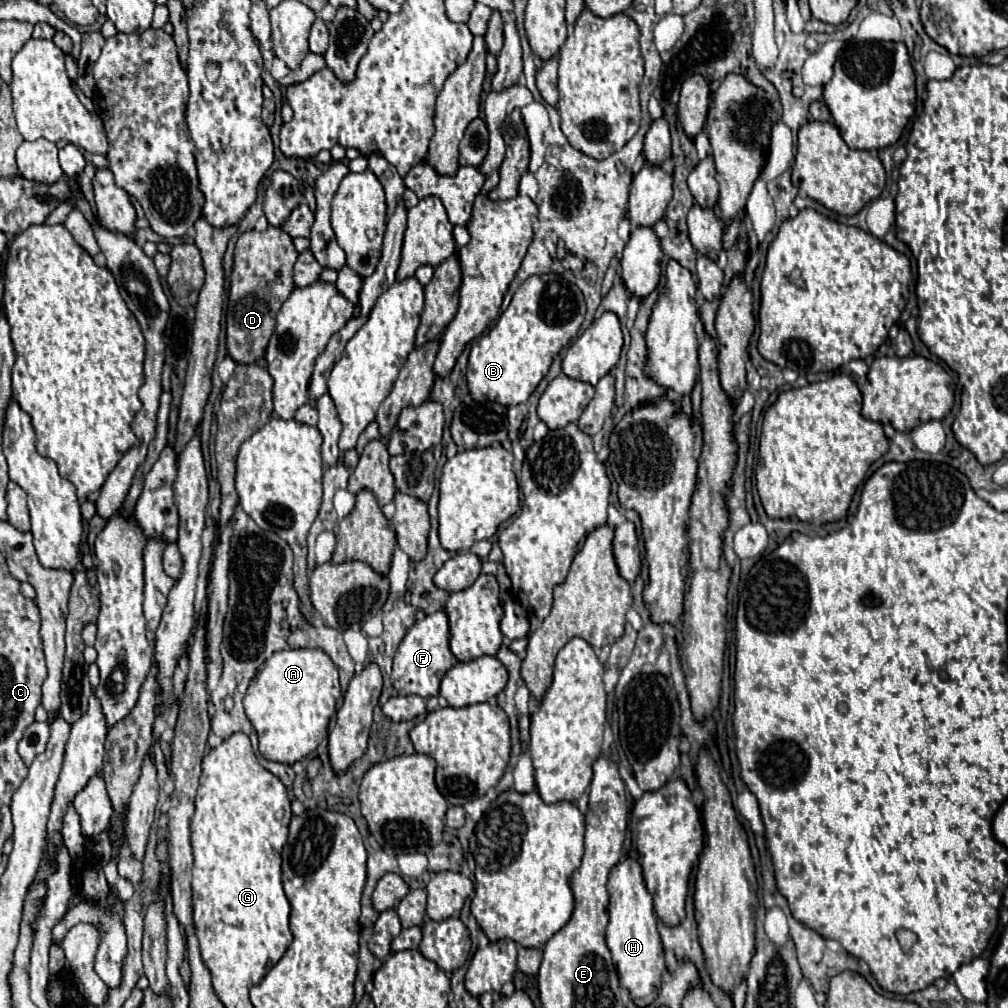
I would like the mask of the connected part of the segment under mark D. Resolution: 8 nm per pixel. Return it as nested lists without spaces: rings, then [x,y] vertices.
[[[277,226],[263,232],[251,230],[239,236],[231,272],[231,292],[227,304],[227,354],[237,364],[257,364],[275,330],[275,318],[283,302],[293,292],[293,264],[297,260],[293,238]]]

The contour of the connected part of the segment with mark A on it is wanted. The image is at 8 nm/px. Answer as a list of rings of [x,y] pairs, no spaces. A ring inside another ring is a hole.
[[[295,648],[273,654],[251,680],[243,700],[247,718],[259,736],[261,756],[281,764],[303,760],[327,736],[327,726],[339,698],[337,668],[323,650]]]

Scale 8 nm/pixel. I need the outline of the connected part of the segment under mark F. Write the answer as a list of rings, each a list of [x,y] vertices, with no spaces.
[[[433,612],[425,616],[423,620],[415,622],[413,628],[405,634],[401,640],[397,654],[393,658],[393,674],[391,682],[397,694],[417,694],[421,698],[437,696],[441,678],[447,670],[451,670],[457,664],[457,658],[449,650],[449,626],[447,626],[447,614],[445,612]]]

